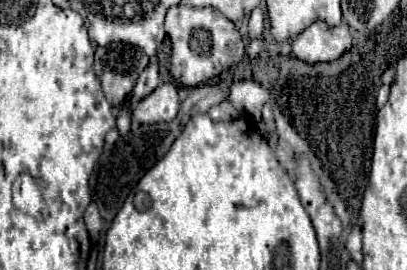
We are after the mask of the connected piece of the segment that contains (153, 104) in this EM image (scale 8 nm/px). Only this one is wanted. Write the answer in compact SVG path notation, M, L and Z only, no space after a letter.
M164 83L156 87L142 103L134 105L134 119L144 125L154 125L162 121L172 121L178 113L178 87L172 83Z

